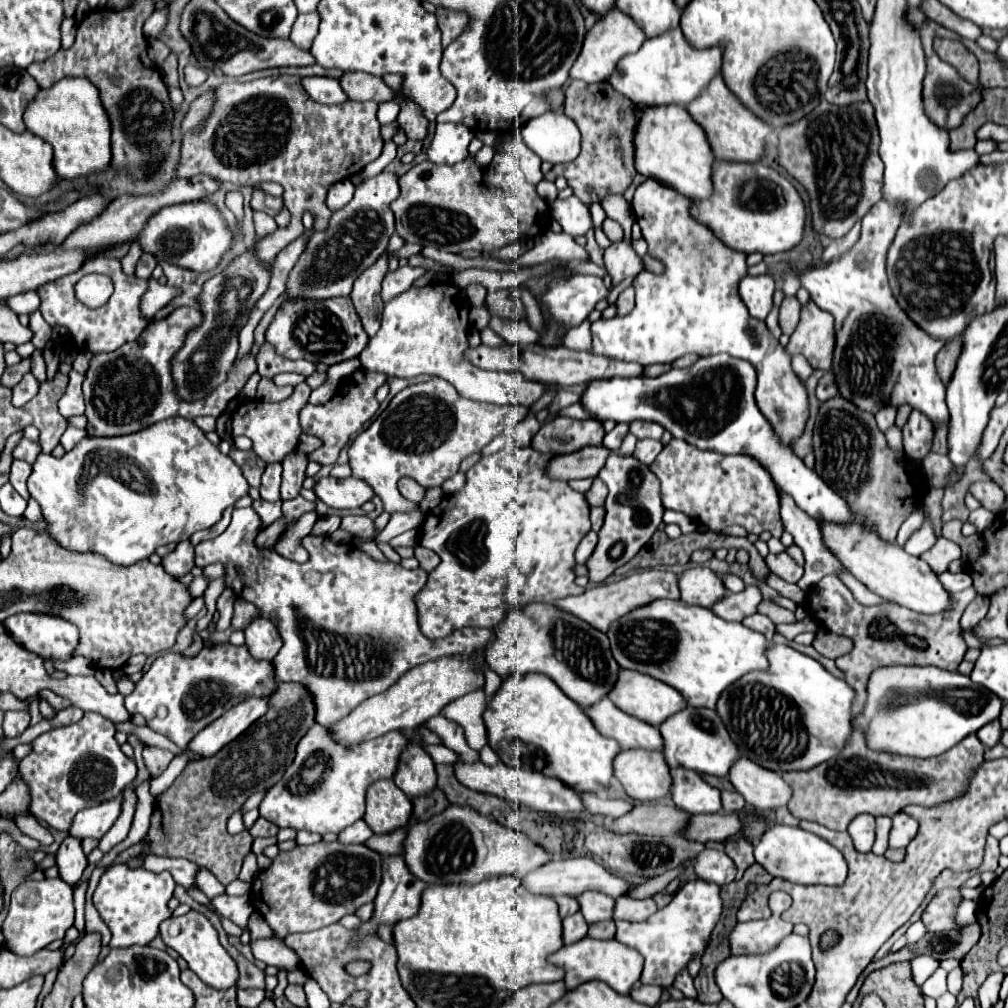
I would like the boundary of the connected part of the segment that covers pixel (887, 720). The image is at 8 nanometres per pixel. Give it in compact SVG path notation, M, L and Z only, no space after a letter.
M880 667L870 675L866 709L860 717L854 719L854 723L866 731L870 749L882 749L894 755L910 757L936 757L970 733L976 733L990 721L998 719L1002 705L1004 703L1000 697L990 693L990 689L976 685L968 675L958 671L946 671L940 667Z

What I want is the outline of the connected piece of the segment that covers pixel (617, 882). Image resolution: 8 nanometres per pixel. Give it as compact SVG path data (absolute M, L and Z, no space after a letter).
M582 857L582 859L564 859L564 861L548 861L546 865L530 871L528 875L524 875L522 879L522 885L530 891L530 893L538 893L538 895L570 895L570 897L578 897L580 893L586 893L586 891L598 891L598 893L604 893L604 895L610 895L610 897L620 897L624 895L630 885L620 879L618 875L606 871L602 865L598 865L596 861L588 859L588 857Z

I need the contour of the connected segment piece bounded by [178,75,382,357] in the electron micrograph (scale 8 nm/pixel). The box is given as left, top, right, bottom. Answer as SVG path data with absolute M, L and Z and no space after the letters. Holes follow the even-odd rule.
M280 75L280 77L276 77L276 79L256 79L256 81L250 81L250 83L224 83L224 85L220 85L220 87L216 87L214 89L214 107L212 107L212 113L204 119L204 125L200 125L200 129L196 129L196 133L188 133L188 135L184 135L184 139L182 139L182 159L180 159L180 165L178 165L178 177L194 177L194 175L208 175L208 177L212 177L212 179L216 179L216 181L222 181L222 183L234 183L234 185L248 185L248 187L258 187L260 183L264 183L264 181L276 181L276 183L280 183L282 187L284 187L284 205L288 207L288 211L292 213L292 219L290 219L290 223L286 225L286 227L278 227L272 235L268 235L268 237L264 237L264 239L260 239L260 243L256 245L256 249L258 249L258 257L262 259L262 261L272 261L272 257L276 257L276 265L274 265L274 271L272 271L272 281L270 281L270 287L268 287L268 291L260 297L260 301L256 303L256 307L252 309L252 313L250 313L250 319L248 319L248 323L244 325L244 329L240 331L240 351L238 351L238 357L246 357L248 353L250 353L250 349L252 349L252 345L254 345L254 329L256 329L256 325L258 325L258 321L262 319L262 315L268 311L268 307L278 299L278 295L284 291L284 285L286 285L286 281L288 281L288 273L294 269L294 263L300 259L300 253L304 253L304 241L308 239L308 235L312 233L312 231L320 231L320 229L324 229L326 225L328 225L328 221L330 221L330 217L332 217L332 213L330 213L330 209L324 205L324 197L326 197L326 191L328 191L328 187L332 185L332 183L336 183L336 181L342 181L342 179L346 179L346 177L350 177L350 165L352 165L352 175L356 175L358 171L362 171L370 161L376 161L378 157L380 157L380 153L382 153L382 137L380 137L380 123L378 123L378 119L376 119L376 111L378 111L378 103L374 103L374 101L366 101L366 103L358 103L358 101L344 101L344 105L320 105L320 103L316 103L316 101L312 101L310 97L308 97L308 93L304 91L304 87L302 87L302 83L300 83L300 77L294 77L294 75ZM304 211L310 211L312 213L312 217L314 217L314 227L312 229L306 229L306 233L304 233L304 225L302 225L302 215L304 215Z

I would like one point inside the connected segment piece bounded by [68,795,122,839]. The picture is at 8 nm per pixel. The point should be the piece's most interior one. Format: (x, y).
(93, 822)

